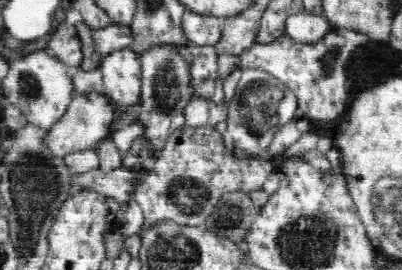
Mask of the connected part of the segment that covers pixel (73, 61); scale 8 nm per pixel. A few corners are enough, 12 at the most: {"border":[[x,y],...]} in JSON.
{"border":[[62,23],[52,32],[48,51],[71,69],[82,61],[74,26]]}

